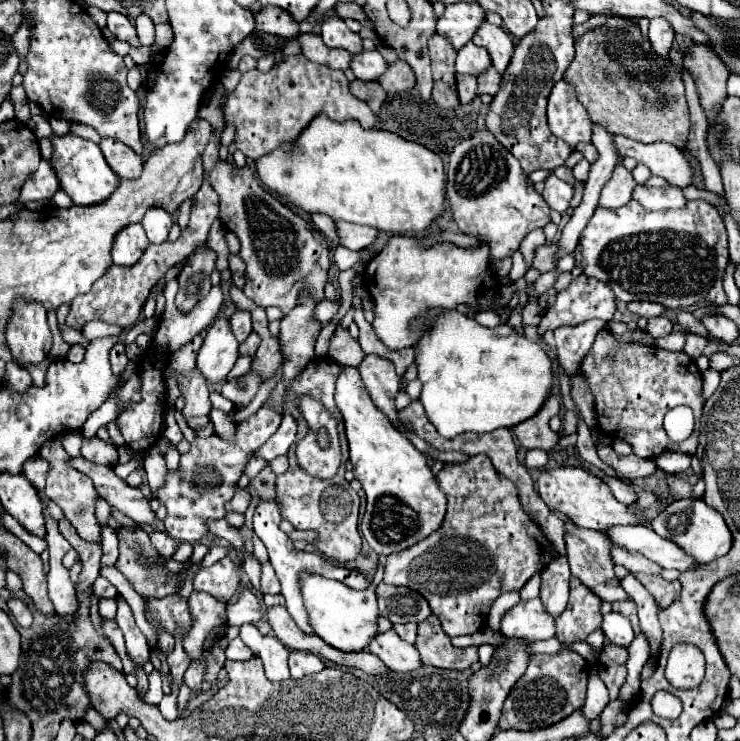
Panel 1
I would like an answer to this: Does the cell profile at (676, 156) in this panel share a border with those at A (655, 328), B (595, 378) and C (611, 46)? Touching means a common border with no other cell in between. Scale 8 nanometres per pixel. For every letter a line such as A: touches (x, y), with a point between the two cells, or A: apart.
A: apart
B: apart
C: touches (650, 142)

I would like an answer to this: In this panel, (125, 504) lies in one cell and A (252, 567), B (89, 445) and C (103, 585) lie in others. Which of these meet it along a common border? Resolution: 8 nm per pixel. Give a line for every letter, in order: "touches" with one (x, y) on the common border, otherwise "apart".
A: apart
B: touches (95, 463)
C: apart

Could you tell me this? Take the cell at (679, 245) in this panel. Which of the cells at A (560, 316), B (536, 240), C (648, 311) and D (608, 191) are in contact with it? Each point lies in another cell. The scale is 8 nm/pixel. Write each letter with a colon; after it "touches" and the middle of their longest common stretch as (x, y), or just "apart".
A: touches (602, 281)
B: apart
C: touches (648, 301)
D: touches (616, 207)

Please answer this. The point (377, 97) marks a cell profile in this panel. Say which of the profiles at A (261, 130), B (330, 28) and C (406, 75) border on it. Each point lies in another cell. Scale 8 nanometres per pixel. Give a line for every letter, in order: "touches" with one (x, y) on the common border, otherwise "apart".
A: touches (360, 99)
B: apart
C: touches (382, 87)

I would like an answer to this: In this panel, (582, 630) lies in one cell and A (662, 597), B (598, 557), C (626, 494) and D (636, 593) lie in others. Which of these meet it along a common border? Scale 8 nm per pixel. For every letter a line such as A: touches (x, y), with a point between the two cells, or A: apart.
A: apart
B: touches (587, 586)
C: apart
D: apart

